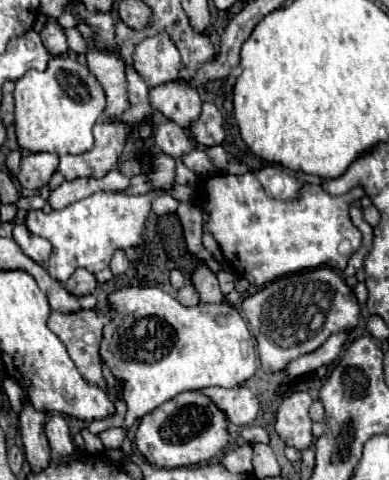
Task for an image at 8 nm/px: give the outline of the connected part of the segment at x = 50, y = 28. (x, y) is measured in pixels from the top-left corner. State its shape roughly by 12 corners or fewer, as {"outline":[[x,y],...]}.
{"outline":[[49,17],[41,39],[53,55],[67,51],[67,37],[57,19]]}

